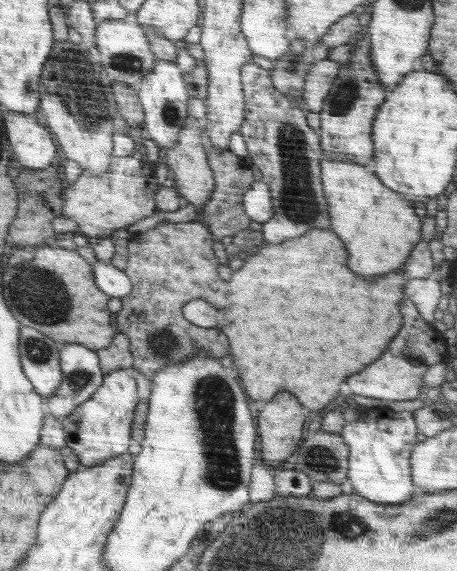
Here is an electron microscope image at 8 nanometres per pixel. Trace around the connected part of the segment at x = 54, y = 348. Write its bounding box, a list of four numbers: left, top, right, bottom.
[21,329,64,397]

